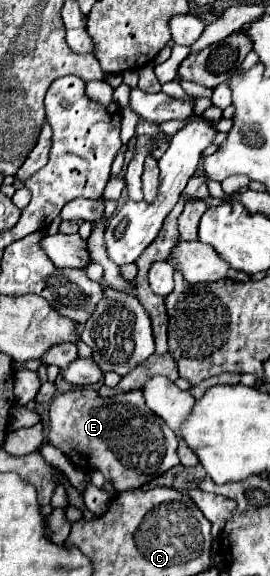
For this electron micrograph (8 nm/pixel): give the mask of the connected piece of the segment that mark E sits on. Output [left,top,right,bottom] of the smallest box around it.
[49,388,179,492]

